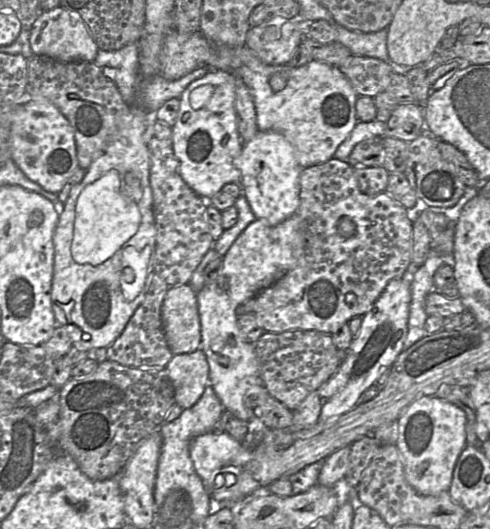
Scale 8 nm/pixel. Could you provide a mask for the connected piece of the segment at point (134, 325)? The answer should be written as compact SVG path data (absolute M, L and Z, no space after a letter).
M154 273L142 303L135 310L120 336L102 353L94 353L91 356L96 356L99 361L114 361L123 366L146 370L164 369L173 357L161 321L161 307L168 288L168 284Z

